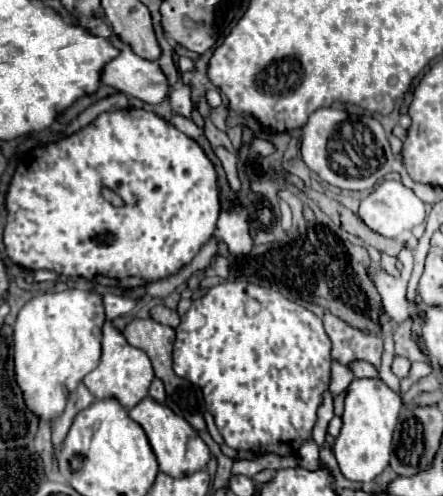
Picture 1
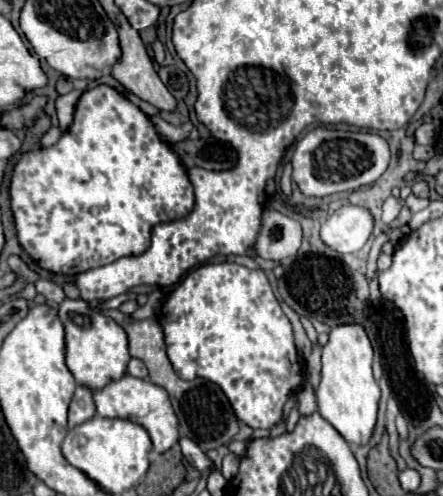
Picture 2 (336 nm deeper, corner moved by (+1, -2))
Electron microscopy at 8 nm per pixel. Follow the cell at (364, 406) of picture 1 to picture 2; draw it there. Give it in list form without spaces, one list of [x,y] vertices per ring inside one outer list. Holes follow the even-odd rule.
[[[358,323],[336,325],[328,333],[328,343],[322,347],[322,379],[316,389],[318,413],[354,445],[368,443],[376,425],[380,387],[372,375],[372,343]]]

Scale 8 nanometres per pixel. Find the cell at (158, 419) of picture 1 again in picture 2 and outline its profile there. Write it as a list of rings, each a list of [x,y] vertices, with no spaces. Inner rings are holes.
[[[124,375],[118,381],[110,381],[106,387],[92,391],[92,399],[96,401],[96,415],[98,417],[118,417],[118,419],[128,419],[138,425],[142,425],[150,439],[154,441],[154,451],[164,453],[168,451],[174,443],[178,443],[178,419],[174,415],[174,409],[170,405],[166,389],[160,389],[158,385],[138,379],[132,375]]]

